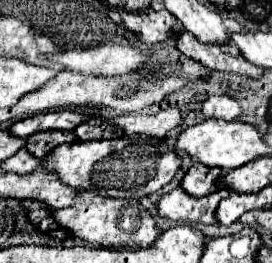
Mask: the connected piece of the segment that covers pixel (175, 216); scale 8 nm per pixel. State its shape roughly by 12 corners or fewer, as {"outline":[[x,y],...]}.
{"outline":[[182,188],[162,196],[160,216],[182,222],[216,222],[230,190],[194,198]]}

